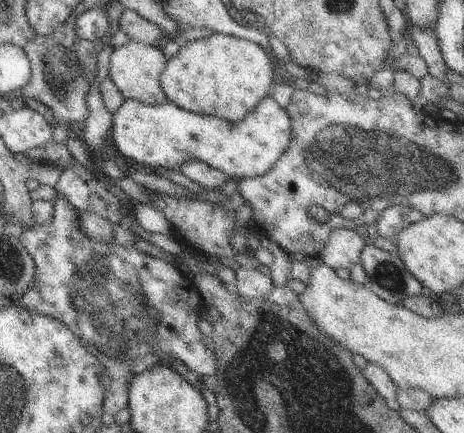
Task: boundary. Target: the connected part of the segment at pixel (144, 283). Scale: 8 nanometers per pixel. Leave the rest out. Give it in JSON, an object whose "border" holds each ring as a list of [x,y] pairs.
{"border":[[[56,194],[57,199],[54,201],[55,215],[48,224],[33,224],[30,229],[26,229],[19,236],[19,241],[22,246],[30,253],[33,263],[35,264],[34,282],[30,288],[22,295],[22,298],[17,301],[17,305],[27,311],[43,314],[56,320],[62,321],[74,333],[74,336],[82,343],[82,346],[92,353],[102,366],[106,367],[109,372],[111,381],[109,389],[106,391],[105,399],[103,400],[103,409],[108,414],[116,416],[121,410],[129,407],[129,388],[131,382],[139,375],[140,372],[148,370],[157,364],[171,366],[168,360],[178,358],[183,361],[192,371],[198,373],[199,376],[209,377],[214,375],[217,369],[217,358],[215,357],[214,349],[204,345],[204,335],[198,328],[198,323],[202,319],[205,309],[205,301],[201,297],[199,290],[195,287],[192,278],[184,268],[176,264],[166,263],[162,259],[152,257],[137,251],[135,246],[123,247],[120,245],[107,244],[106,242],[92,242],[88,237],[85,237],[79,231],[79,213],[76,207],[72,206],[62,195]]]}

